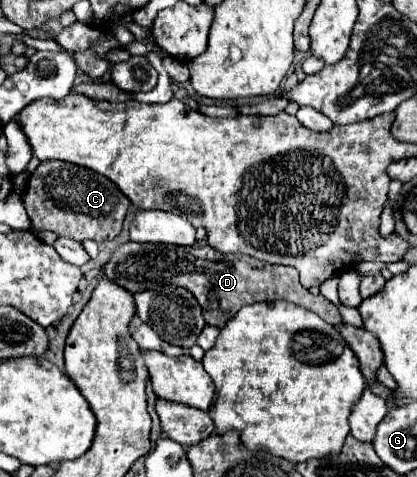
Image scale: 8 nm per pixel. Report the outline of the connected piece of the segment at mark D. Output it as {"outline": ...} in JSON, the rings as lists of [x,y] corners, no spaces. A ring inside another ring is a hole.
{"outline":[[[126,242],[112,252],[110,260],[102,266],[102,274],[114,284],[120,284],[132,296],[158,286],[186,288],[198,300],[206,324],[216,328],[224,328],[224,324],[242,306],[256,302],[270,302],[270,300],[288,300],[316,312],[328,324],[334,326],[342,324],[336,306],[328,302],[322,294],[314,296],[308,290],[304,290],[302,284],[298,282],[298,272],[294,268],[274,266],[244,254],[222,254],[210,248],[208,244],[198,244],[196,248],[180,248],[180,246]]]}

